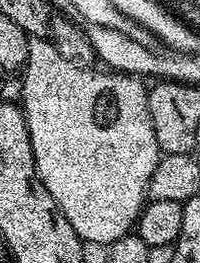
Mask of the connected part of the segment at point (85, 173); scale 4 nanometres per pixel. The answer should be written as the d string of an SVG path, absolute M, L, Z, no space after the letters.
M31 38L26 66L21 72L20 106L26 114L35 175L83 244L109 245L135 230L138 215L148 202L146 190L160 152L148 109L147 84L142 84L145 82L141 78L109 69L90 70L94 69L64 61L49 38Z

